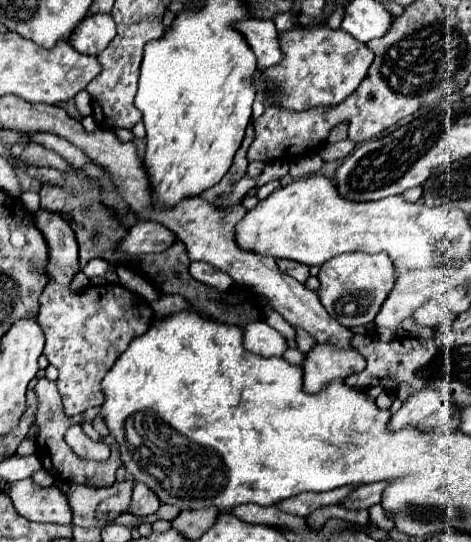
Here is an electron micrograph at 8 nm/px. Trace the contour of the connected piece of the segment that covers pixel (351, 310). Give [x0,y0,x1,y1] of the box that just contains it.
[317,253,395,327]

